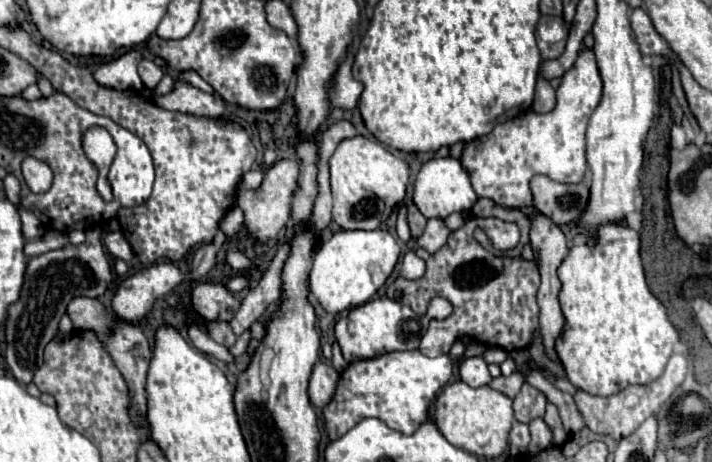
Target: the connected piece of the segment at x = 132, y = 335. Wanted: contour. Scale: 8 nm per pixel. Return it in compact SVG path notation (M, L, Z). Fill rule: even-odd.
M73 298L71 304L67 306L67 314L75 326L75 330L95 330L97 336L105 342L107 352L111 354L115 366L119 368L119 372L123 374L125 382L129 384L131 390L131 416L135 424L147 424L147 394L145 394L145 378L147 378L147 368L149 368L149 360L151 360L151 346L145 338L145 334L141 332L139 326L133 324L125 324L125 322L117 322L113 314L109 314L105 310L105 306L99 300L93 298Z

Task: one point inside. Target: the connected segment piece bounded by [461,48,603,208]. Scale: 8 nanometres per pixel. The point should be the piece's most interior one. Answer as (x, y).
(501, 164)

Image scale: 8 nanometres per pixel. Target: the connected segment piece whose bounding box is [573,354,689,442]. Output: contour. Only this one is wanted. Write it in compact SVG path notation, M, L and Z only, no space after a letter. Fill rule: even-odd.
M673 354L673 356L669 358L669 362L667 362L665 372L663 372L657 380L653 380L653 382L649 382L649 384L627 386L627 388L621 390L619 394L613 394L613 396L607 396L607 398L593 396L593 394L587 394L587 392L583 392L583 390L577 390L577 392L573 394L573 398L575 398L575 404L577 404L579 414L583 416L585 424L587 424L593 432L597 432L597 434L607 434L607 436L611 436L615 442L619 442L619 440L623 440L625 436L629 436L631 432L635 432L635 430L645 422L645 418L653 416L661 406L665 406L665 404L671 400L673 392L681 386L683 378L685 378L685 374L687 374L687 368L689 368L687 358L681 356L681 354Z

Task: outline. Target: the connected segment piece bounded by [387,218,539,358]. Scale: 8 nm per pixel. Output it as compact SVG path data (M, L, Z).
M475 218L467 220L457 232L451 232L447 244L429 256L427 270L421 278L407 280L399 276L387 288L387 298L409 306L415 314L425 314L435 296L451 302L451 316L445 320L431 320L421 338L419 352L429 358L447 354L451 344L461 336L471 336L481 344L501 346L507 352L523 350L531 344L533 330L539 326L539 306L535 302L539 288L537 264L521 258L501 258L487 252L473 238L473 226L477 226Z

